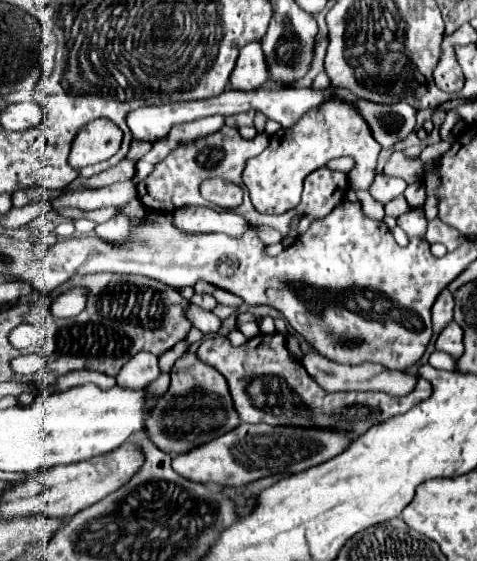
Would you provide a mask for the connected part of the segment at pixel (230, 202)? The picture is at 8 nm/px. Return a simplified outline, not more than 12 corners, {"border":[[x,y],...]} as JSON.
{"border":[[210,178],[202,182],[204,200],[224,210],[242,204],[242,188]]}

